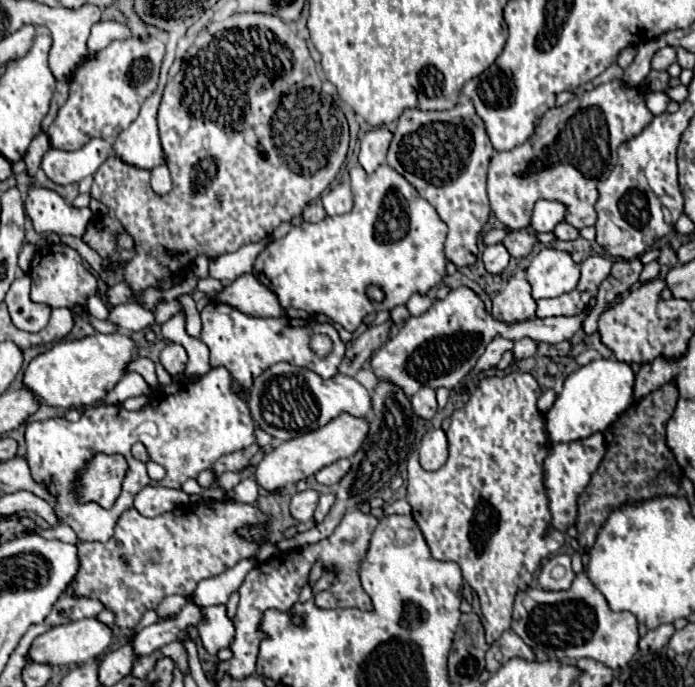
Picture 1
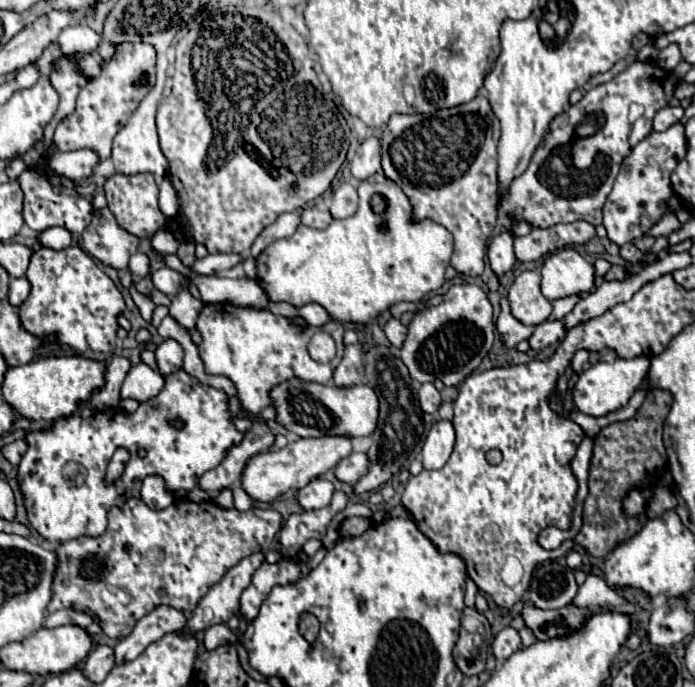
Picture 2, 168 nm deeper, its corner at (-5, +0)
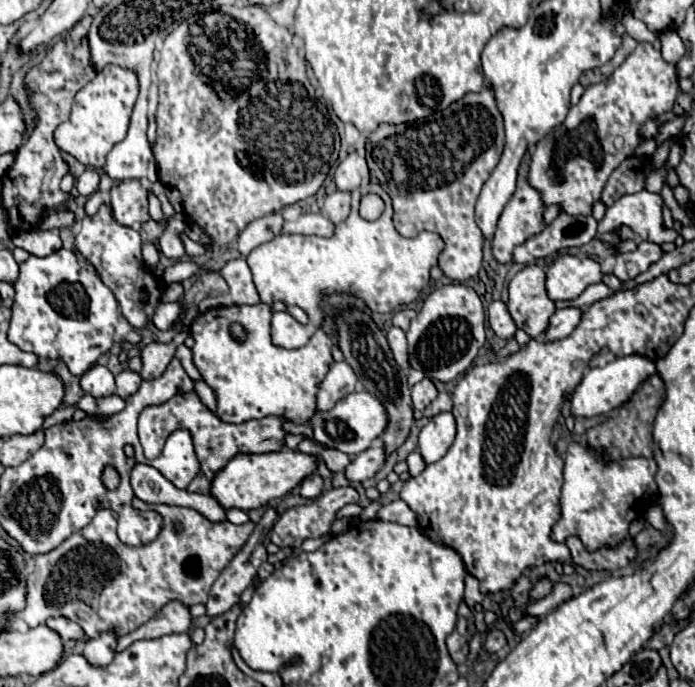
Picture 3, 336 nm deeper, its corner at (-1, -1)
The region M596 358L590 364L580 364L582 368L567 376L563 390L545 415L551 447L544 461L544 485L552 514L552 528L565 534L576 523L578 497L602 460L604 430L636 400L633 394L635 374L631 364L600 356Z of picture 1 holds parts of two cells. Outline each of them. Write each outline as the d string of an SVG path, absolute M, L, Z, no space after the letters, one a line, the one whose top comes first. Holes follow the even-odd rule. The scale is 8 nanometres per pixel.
M600 356L596 358L590 364L580 364L582 368L567 376L563 390L546 413L546 431L551 443L567 443L588 438L595 432L604 433L636 400L633 394L635 374L631 364Z
M595 432L588 438L567 443L551 443L550 452L544 461L544 485L548 495L551 525L554 530L566 534L574 526L578 516L578 497L590 481L604 453L603 433Z

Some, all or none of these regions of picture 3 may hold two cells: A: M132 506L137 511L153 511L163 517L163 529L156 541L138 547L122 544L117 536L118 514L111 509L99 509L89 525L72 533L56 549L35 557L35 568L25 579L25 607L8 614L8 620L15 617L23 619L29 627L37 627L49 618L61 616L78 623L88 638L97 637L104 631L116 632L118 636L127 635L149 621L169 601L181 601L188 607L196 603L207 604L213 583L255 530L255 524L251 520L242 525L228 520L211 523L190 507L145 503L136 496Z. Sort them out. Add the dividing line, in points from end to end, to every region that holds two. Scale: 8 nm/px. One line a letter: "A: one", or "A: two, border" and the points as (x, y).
A: one

